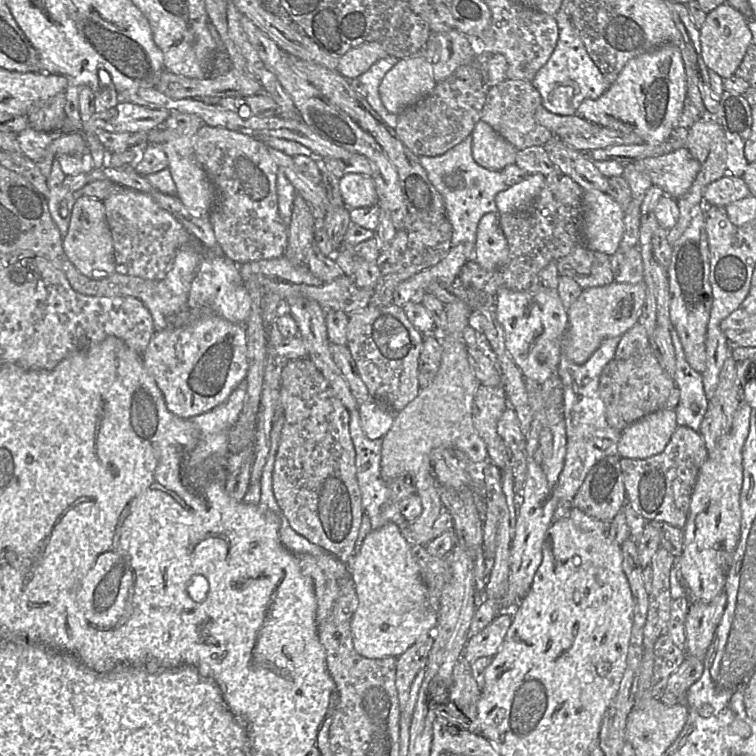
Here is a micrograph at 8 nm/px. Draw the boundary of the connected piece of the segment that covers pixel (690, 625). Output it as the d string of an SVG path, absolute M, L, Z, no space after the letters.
M722 591L709 602L689 604L686 619L686 641L684 650L687 656L703 658L711 644L727 603Z

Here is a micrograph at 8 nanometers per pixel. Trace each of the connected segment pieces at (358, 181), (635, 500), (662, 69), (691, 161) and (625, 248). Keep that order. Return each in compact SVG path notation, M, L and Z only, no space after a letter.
M348 173L338 179L339 191L349 209L377 203L377 193L372 176Z
M678 426L661 453L645 459L621 458L628 505L649 521L683 528L688 518L698 473L707 455L700 432L688 426Z
M664 44L630 59L608 89L597 99L581 102L575 114L608 129L626 130L632 127L641 142L656 144L668 139L673 128L678 124L686 94L687 78L682 51L676 45Z
M685 147L647 157L640 161L640 165L645 166L654 185L677 199L689 191L700 170L699 161L693 158Z
M619 245L611 256L611 268L615 282L643 282L644 267L639 246Z

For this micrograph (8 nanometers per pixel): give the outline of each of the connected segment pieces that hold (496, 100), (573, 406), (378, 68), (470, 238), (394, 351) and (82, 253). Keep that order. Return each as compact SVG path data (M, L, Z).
M506 78L486 90L485 104L480 120L488 123L497 133L518 150L530 146L543 146L552 133L535 118L541 104L539 91L528 80Z
M620 337L607 338L583 364L576 364L560 351L556 367L564 388L563 406L566 422L567 443L563 467L556 481L554 496L559 498L559 505L554 513L554 520L565 516L563 508L569 508L570 499L583 482L588 471L601 459L617 452L620 432L606 422L605 406L599 394L599 377L605 365L613 359Z
M387 55L385 58L374 63L366 72L358 77L359 81L365 86L364 97L367 102L379 114L382 121L392 128L395 128L399 114L392 114L386 110L380 98L379 86L386 73L398 61L398 58Z
M471 134L441 155L420 156L419 162L443 197L445 216L453 228L452 246L467 242L466 254L471 254L469 261L472 261L479 221L483 215L497 211L495 197L509 187L502 170L490 170L477 164L472 156Z
M392 302L383 306L368 304L349 314L346 345L372 399L400 411L419 395L418 364L424 339L425 335L409 321L404 307Z
M80 196L68 216L70 223L67 233L62 236L63 249L75 268L84 276L94 279L105 278L116 272L114 247L106 220L103 200Z

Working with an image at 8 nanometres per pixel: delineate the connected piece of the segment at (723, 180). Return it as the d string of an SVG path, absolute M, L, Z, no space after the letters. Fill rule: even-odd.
M725 174L705 187L703 201L707 206L726 206L749 195L749 188L742 176Z

